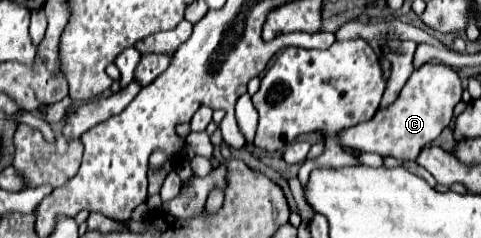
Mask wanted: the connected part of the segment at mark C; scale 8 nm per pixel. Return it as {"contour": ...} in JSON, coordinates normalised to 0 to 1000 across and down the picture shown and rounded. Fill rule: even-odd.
{"contour":[[[886,265],[852,315],[827,416],[811,450],[790,458],[769,508],[711,542],[699,559],[699,592],[711,618],[740,618],[761,643],[811,651],[823,668],[865,668],[873,626],[902,592],[919,542],[936,525],[940,466],[960,416],[963,378],[956,324],[940,282],[919,265]]]}

